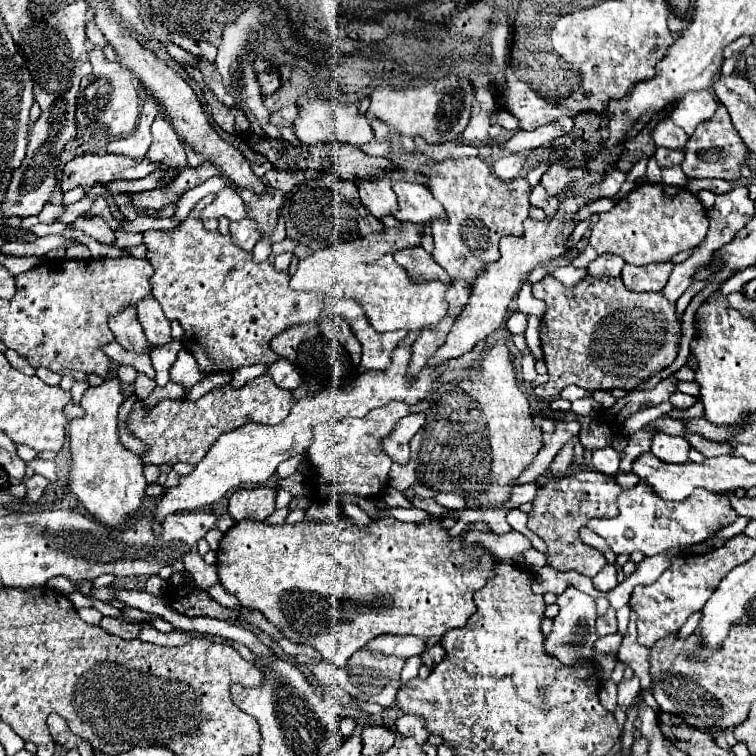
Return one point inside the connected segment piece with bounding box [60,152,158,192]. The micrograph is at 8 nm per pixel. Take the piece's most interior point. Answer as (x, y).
(91, 169)

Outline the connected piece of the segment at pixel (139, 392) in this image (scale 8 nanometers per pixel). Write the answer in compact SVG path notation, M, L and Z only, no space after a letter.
M138 374L138 378L136 378L136 390L134 390L134 394L138 398L146 400L154 392L154 388L156 388L156 382L152 378L148 378L146 374Z

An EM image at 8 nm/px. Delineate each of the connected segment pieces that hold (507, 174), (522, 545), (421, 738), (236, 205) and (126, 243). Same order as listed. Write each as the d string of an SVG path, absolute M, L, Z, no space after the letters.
M518 154L504 156L494 164L494 174L502 180L514 180L520 174L522 164L524 164L524 156L518 156Z
M510 530L508 534L494 534L494 532L480 532L480 546L494 556L494 560L498 562L510 562L514 556L522 556L526 550L532 548L532 542L516 532L516 530Z
M406 714L406 716L402 716L402 718L396 720L394 734L398 738L414 738L418 744L424 744L426 738L430 736L426 732L426 728L422 726L422 720L416 718L416 716L410 716L410 714Z
M224 188L216 194L214 202L208 204L202 212L200 212L200 220L206 220L206 218L220 218L220 216L226 216L228 220L242 220L246 216L246 208L244 208L244 202L240 198L240 194L232 188Z
M118 230L116 234L116 240L114 240L114 248L132 248L132 246L140 246L142 244L142 238L144 234L138 232L138 234L128 234L128 232L122 232Z

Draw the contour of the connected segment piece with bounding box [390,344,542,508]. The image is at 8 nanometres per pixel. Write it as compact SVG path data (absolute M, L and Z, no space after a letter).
M494 344L480 366L480 372L472 378L456 378L442 382L434 396L430 396L430 408L426 412L426 424L410 440L410 462L392 464L390 486L404 492L412 484L422 484L436 492L454 492L466 500L466 508L494 506L502 508L510 500L514 480L532 464L542 448L542 432L532 424L532 414L528 410L528 400L518 388L516 370L510 362L508 348L504 344Z

